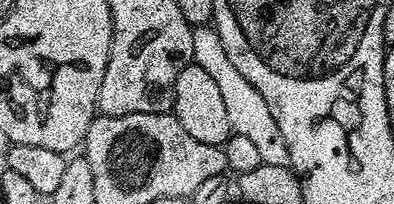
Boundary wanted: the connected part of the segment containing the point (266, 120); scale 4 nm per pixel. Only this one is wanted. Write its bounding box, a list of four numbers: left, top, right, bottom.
[192,27,292,167]

